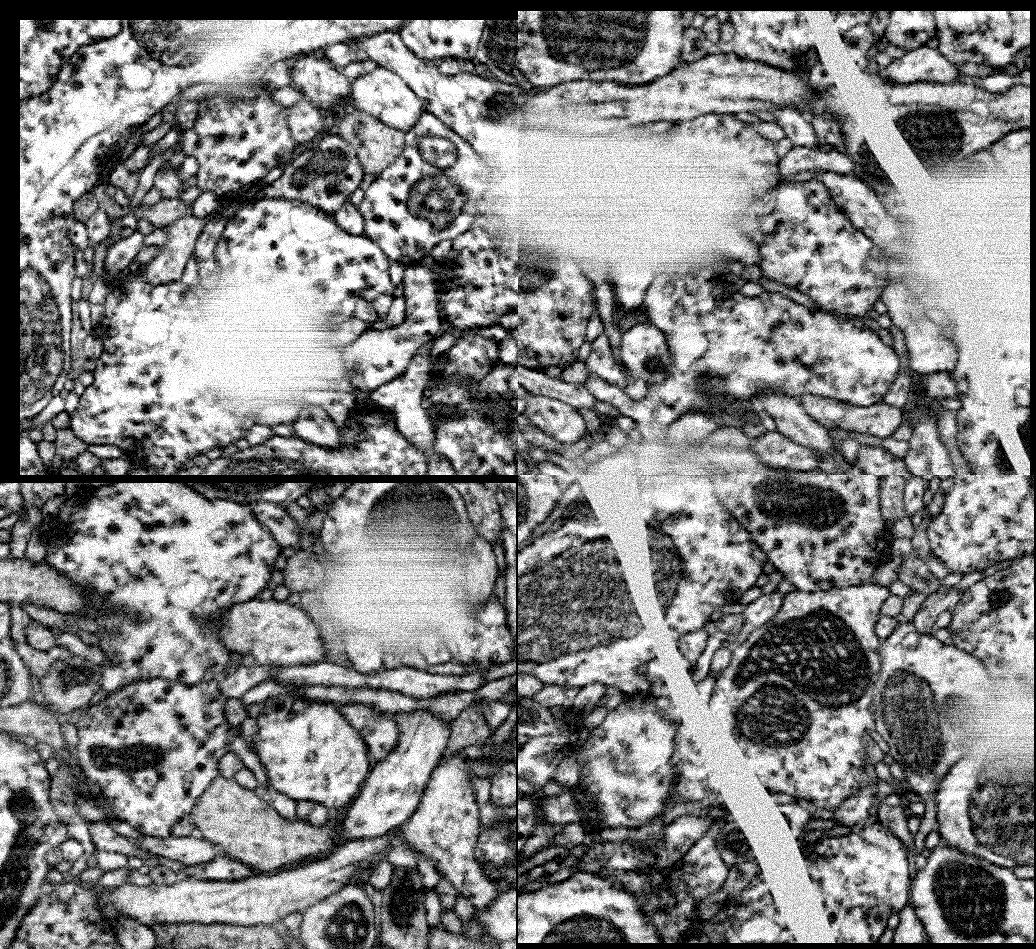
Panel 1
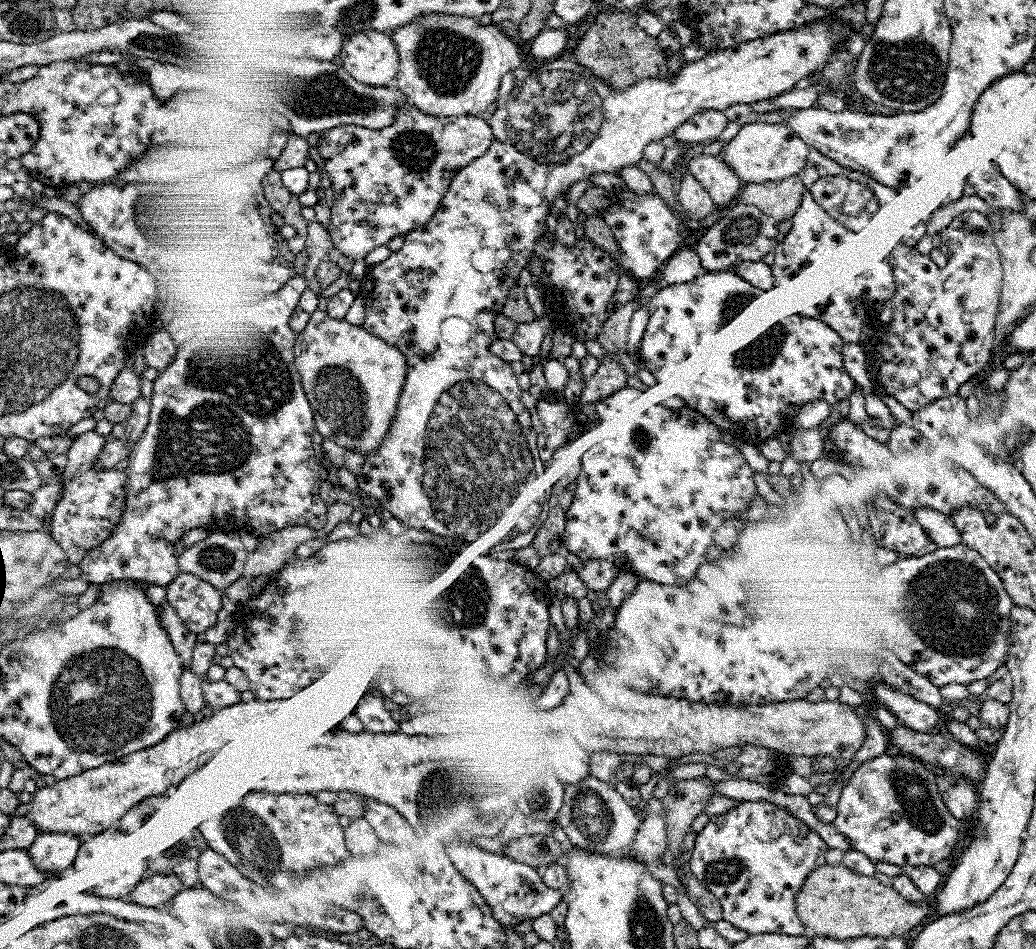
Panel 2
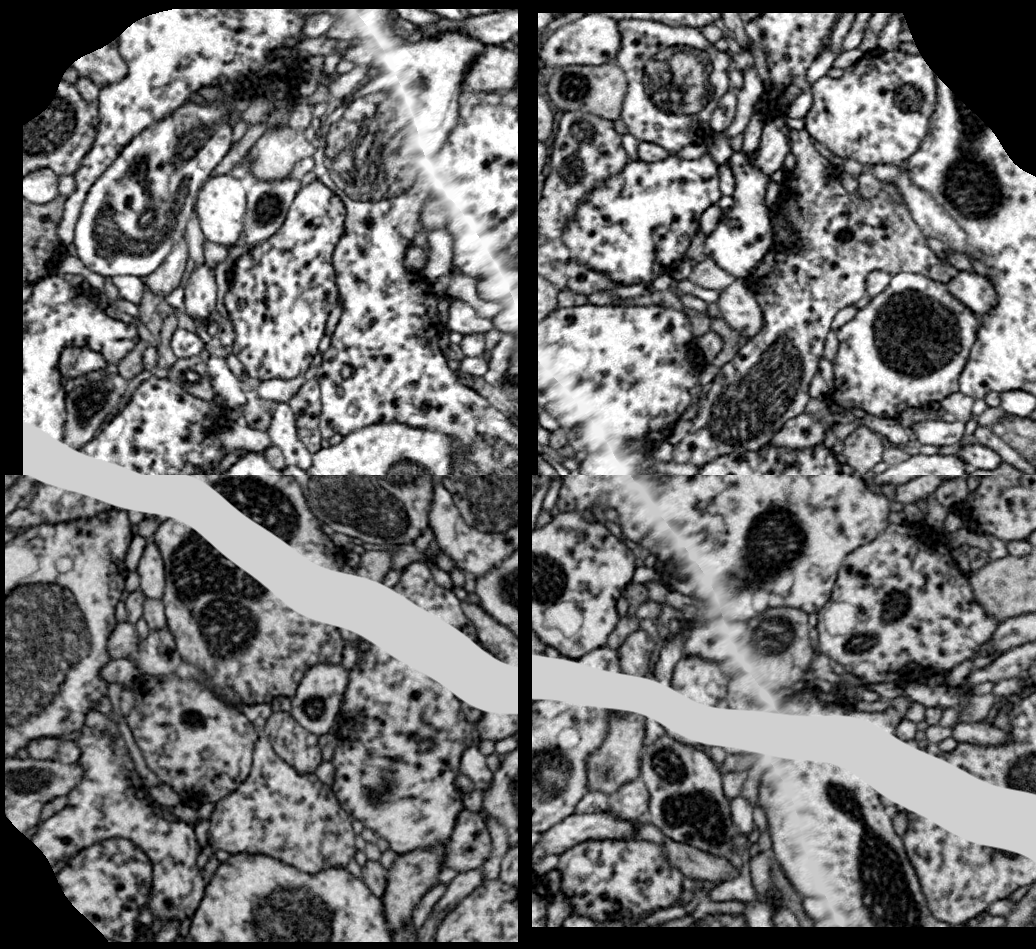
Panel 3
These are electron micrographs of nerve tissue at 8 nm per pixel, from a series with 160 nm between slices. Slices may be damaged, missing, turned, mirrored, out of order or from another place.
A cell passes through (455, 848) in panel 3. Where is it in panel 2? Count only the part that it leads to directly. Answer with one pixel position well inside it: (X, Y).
(390, 825)

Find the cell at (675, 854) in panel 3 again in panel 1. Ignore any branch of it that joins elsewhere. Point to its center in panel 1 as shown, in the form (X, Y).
(931, 351)

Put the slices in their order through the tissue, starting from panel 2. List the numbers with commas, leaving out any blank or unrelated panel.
2, 1, 3

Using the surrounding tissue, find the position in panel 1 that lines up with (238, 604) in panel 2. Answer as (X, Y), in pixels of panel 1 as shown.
(738, 894)

